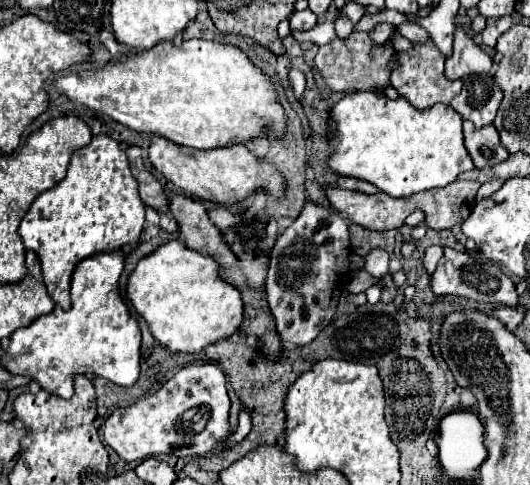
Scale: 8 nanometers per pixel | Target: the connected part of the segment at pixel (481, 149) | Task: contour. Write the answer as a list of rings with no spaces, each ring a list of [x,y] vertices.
[[[464,120],[464,138],[466,138],[466,148],[478,170],[500,164],[510,156],[510,152],[502,146],[500,134],[492,124],[476,128],[472,122]]]

